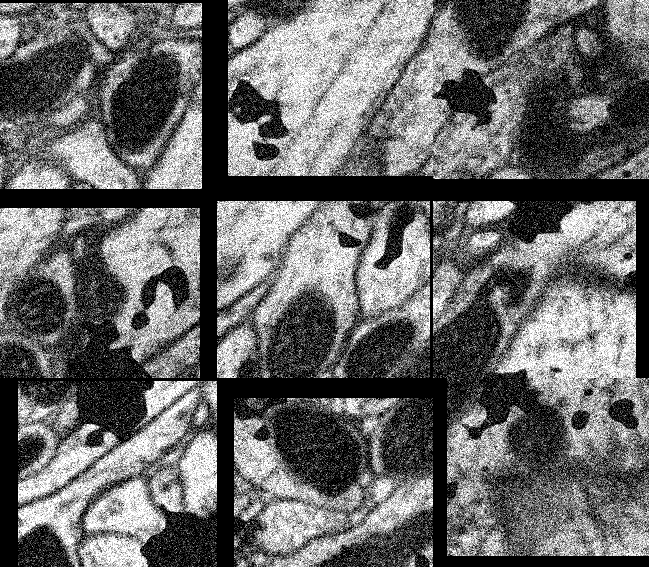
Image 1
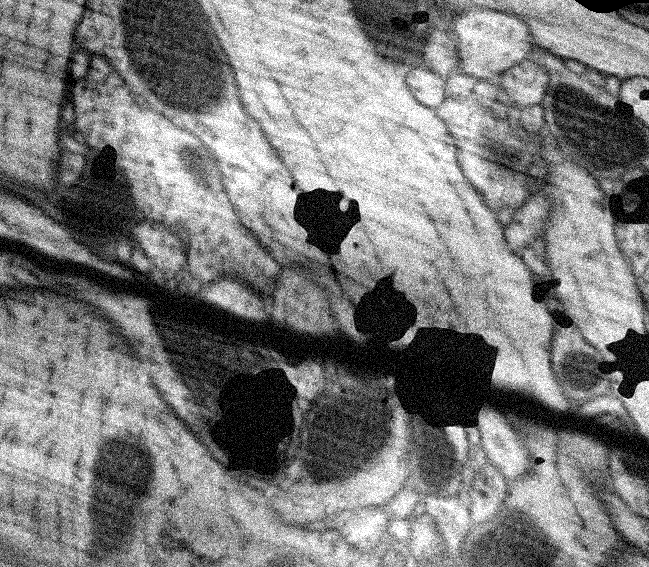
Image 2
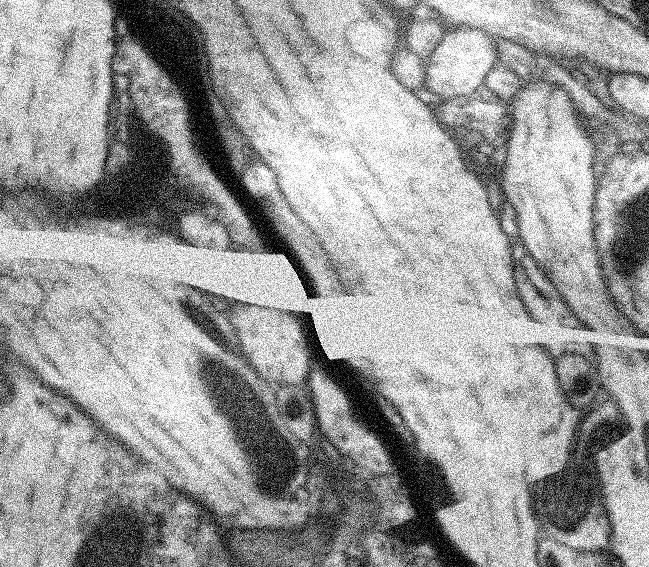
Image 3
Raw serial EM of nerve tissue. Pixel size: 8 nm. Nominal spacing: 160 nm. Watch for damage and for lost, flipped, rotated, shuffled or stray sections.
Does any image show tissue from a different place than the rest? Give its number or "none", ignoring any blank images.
none

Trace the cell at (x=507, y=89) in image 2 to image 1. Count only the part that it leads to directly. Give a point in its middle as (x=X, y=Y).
(x=110, y=22)

